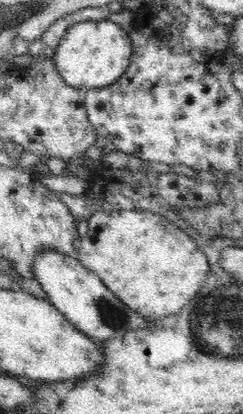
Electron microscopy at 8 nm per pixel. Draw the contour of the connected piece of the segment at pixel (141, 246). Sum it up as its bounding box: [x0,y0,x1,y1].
[77,210,209,322]

